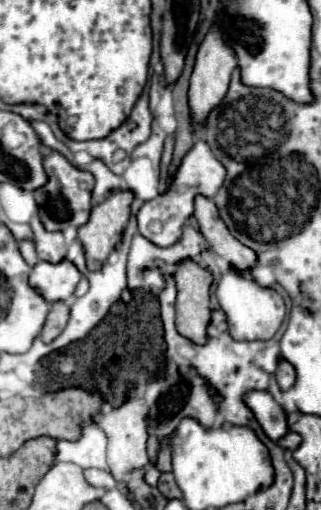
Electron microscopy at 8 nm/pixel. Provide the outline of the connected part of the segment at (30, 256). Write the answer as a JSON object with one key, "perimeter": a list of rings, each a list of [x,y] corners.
{"perimeter":[[[21,241],[19,243],[19,249],[21,249],[21,255],[23,255],[23,259],[33,267],[37,261],[39,261],[39,257],[37,257],[37,251],[35,251],[35,243],[33,241]]]}

